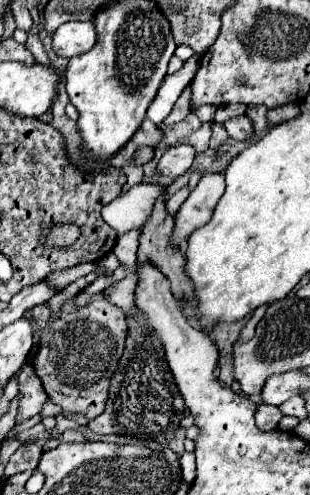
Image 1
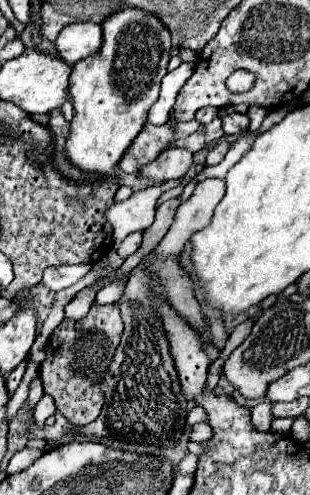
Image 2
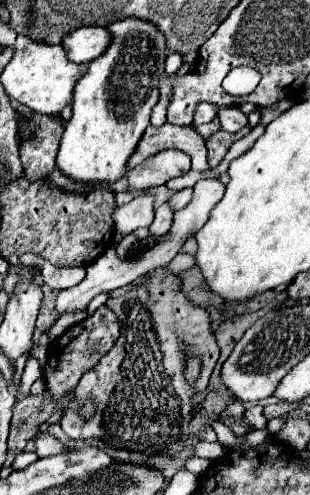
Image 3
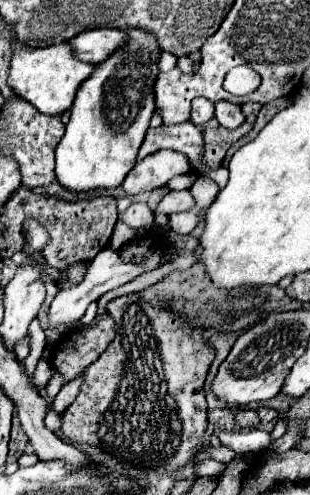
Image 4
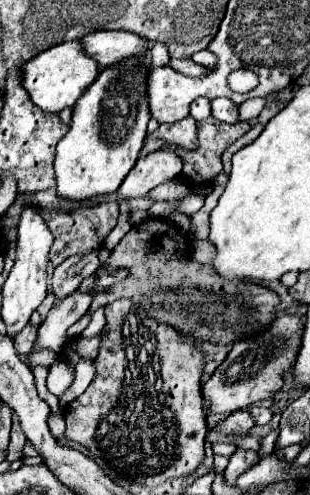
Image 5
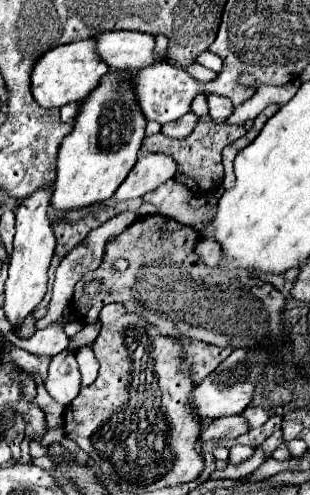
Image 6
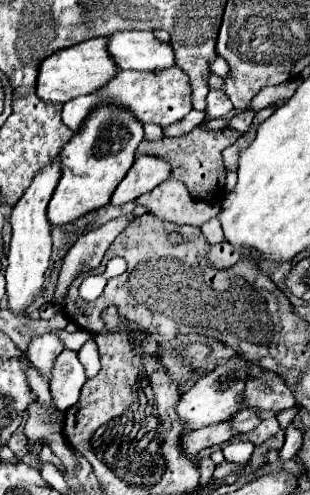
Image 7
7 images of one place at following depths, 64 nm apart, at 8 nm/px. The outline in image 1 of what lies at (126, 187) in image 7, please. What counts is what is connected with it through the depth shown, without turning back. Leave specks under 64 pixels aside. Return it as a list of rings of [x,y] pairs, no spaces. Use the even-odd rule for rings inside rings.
[[[178,144],[178,146],[166,148],[166,152],[160,156],[160,160],[156,164],[156,172],[160,176],[178,178],[192,166],[194,154],[196,154],[194,148],[188,144]]]

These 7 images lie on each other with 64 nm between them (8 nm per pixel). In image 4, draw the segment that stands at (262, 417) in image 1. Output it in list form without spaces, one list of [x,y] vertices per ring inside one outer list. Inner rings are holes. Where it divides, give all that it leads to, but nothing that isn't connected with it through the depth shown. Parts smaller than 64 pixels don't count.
[[[240,410],[234,418],[234,428],[256,428],[260,424],[254,410]]]

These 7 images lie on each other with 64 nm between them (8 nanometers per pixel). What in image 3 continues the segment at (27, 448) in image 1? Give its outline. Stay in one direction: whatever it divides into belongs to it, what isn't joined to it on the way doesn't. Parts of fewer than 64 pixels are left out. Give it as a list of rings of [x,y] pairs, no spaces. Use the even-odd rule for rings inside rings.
[[[20,452],[20,454],[16,456],[16,460],[12,462],[12,468],[14,468],[14,470],[22,470],[22,468],[30,466],[32,462],[36,462],[36,460],[38,460],[38,456],[36,456],[34,452]]]

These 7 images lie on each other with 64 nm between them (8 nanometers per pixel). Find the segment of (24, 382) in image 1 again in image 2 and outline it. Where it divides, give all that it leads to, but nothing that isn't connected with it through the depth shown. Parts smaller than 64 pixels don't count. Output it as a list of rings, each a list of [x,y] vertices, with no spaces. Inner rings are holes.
[[[36,378],[36,380],[30,384],[30,396],[28,396],[28,400],[26,400],[26,404],[30,406],[30,410],[36,406],[36,402],[42,398],[42,394],[44,394],[42,380],[40,380],[40,378]]]

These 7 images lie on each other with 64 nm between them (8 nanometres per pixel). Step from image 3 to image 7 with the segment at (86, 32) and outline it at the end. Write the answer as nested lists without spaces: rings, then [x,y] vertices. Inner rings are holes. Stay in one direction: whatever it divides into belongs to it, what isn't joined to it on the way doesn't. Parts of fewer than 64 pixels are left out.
[[[116,32],[108,36],[108,50],[120,70],[160,72],[176,66],[170,42],[160,42],[152,32]]]

